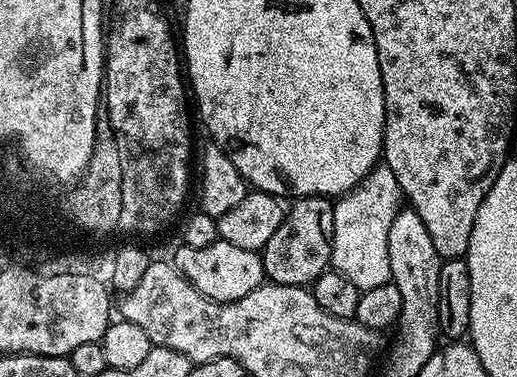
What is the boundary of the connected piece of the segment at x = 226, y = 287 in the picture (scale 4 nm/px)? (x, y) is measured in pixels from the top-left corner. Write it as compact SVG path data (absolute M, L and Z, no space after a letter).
M217 241L206 248L190 248L183 244L177 245L174 265L202 296L213 298L216 302L233 302L242 300L246 292L254 292L254 288L263 286L264 277L263 257L255 250L238 248L234 244Z

